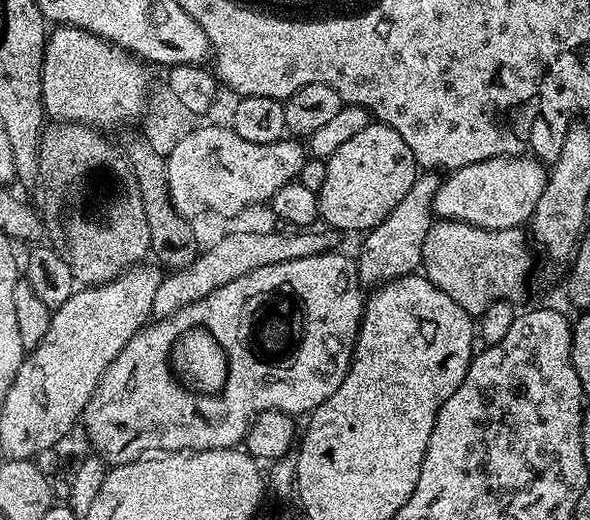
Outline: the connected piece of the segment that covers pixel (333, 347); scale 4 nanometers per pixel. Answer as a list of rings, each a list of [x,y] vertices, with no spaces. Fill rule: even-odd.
[[[328,251],[318,253],[317,255],[309,255],[309,259],[289,259],[289,263],[273,263],[273,267],[257,267],[257,271],[249,271],[249,275],[241,275],[239,279],[233,279],[229,283],[225,283],[223,287],[217,287],[217,291],[213,291],[209,295],[205,295],[205,299],[197,299],[197,303],[189,303],[184,309],[179,309],[173,315],[161,317],[152,320],[137,331],[137,335],[133,335],[133,339],[129,339],[129,343],[125,343],[125,347],[121,351],[121,355],[117,355],[117,359],[113,359],[113,363],[109,363],[109,367],[105,371],[105,375],[101,375],[101,383],[97,383],[97,387],[93,391],[93,395],[89,399],[89,403],[85,407],[81,418],[81,429],[87,432],[87,437],[91,440],[91,445],[96,454],[107,462],[108,466],[124,465],[130,461],[140,460],[144,455],[159,455],[164,453],[185,453],[188,451],[205,451],[206,449],[233,449],[236,448],[246,438],[247,428],[251,422],[255,420],[258,413],[265,411],[281,411],[282,413],[290,413],[292,415],[310,414],[312,409],[317,408],[321,403],[325,403],[325,399],[329,399],[333,395],[333,391],[337,391],[337,387],[341,387],[341,383],[345,379],[347,370],[351,368],[351,358],[355,351],[355,338],[359,336],[359,326],[363,319],[363,311],[365,308],[365,293],[359,284],[359,271],[354,260],[351,261],[345,254],[340,251]]]

